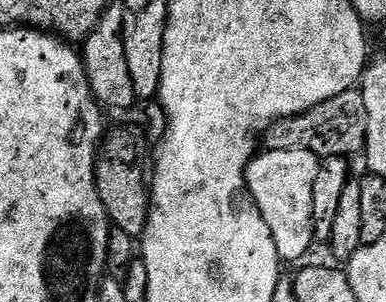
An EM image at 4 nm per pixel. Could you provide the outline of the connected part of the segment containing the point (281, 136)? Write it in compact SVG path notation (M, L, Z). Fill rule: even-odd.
M354 88L303 112L294 118L284 118L270 126L263 135L265 150L283 152L311 152L318 159L327 156L360 155L367 136L367 109L360 89Z

